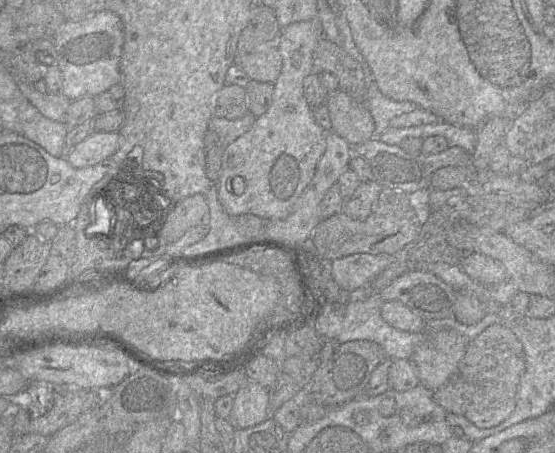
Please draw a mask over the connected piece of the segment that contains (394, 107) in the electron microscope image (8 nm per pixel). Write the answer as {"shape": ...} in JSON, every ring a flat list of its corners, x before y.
{"shape":[[368,66,366,78,366,106,374,120,374,137,378,138,390,127,390,121,402,114,410,113,419,106,410,101,396,101,384,96,378,89,372,71]]}

